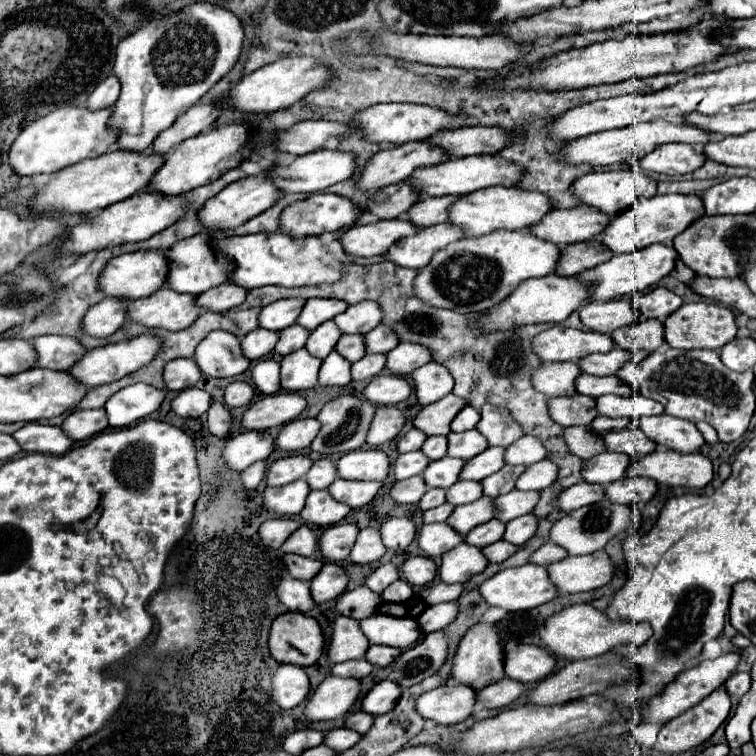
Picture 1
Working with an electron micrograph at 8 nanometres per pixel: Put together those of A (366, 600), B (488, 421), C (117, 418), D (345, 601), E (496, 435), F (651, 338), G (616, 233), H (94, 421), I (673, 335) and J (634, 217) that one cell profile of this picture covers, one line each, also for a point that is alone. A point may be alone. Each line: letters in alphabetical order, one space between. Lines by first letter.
A D
B E
C
F
G J
H
I

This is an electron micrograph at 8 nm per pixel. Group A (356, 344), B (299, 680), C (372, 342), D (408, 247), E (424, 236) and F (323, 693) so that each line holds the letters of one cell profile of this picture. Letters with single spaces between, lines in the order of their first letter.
A
B
C
D E
F

